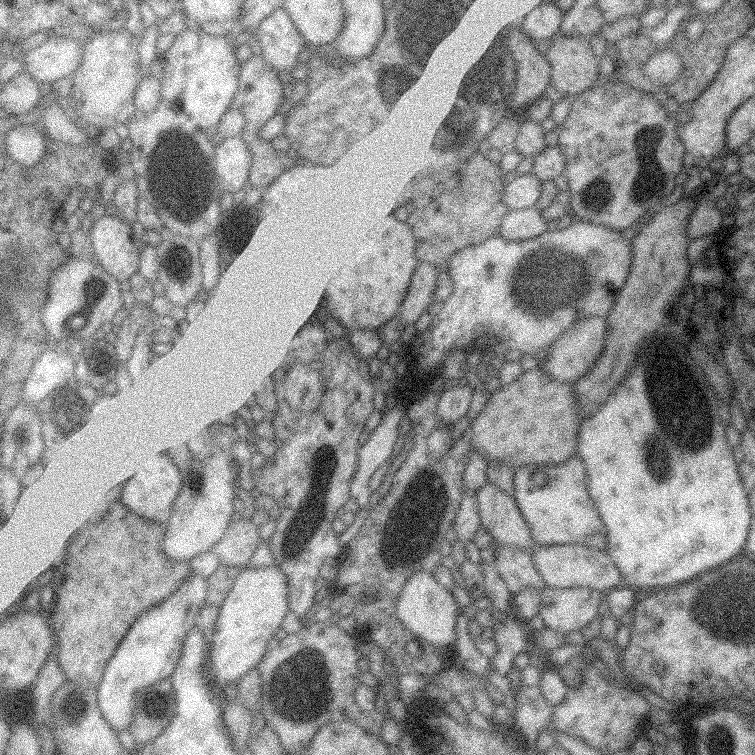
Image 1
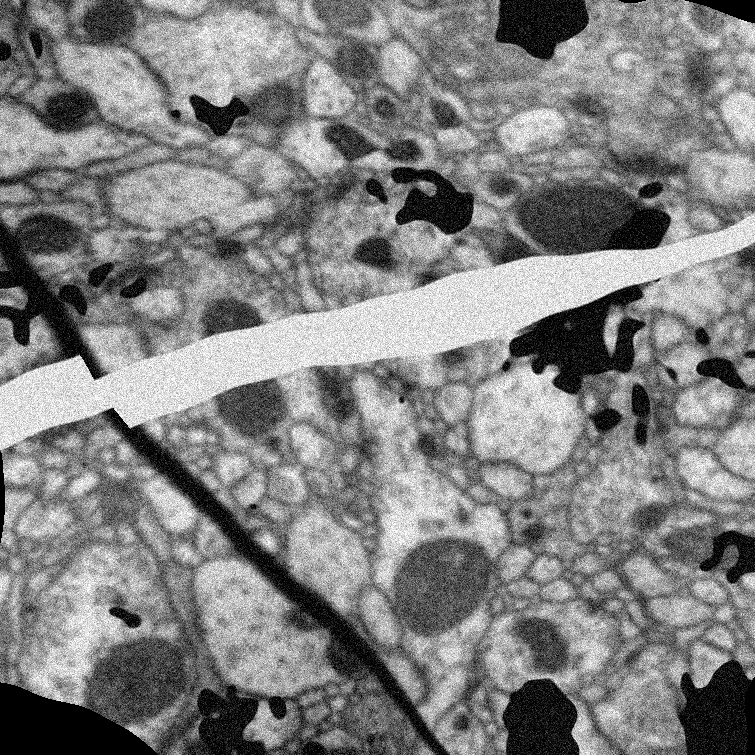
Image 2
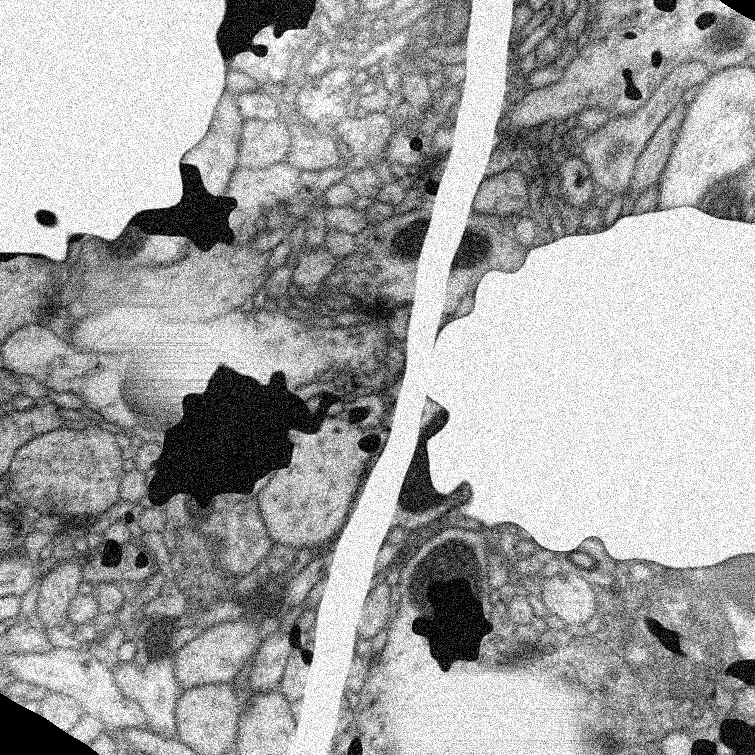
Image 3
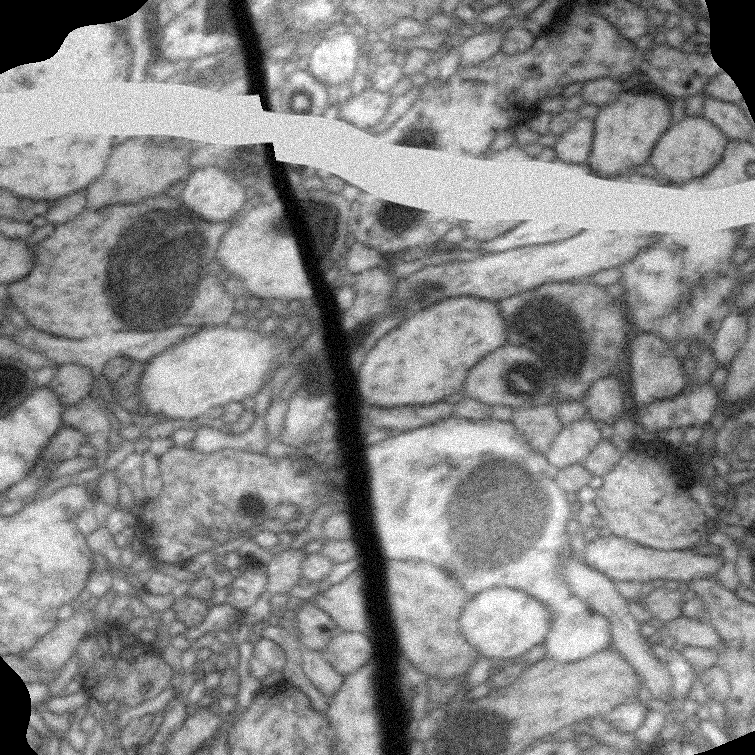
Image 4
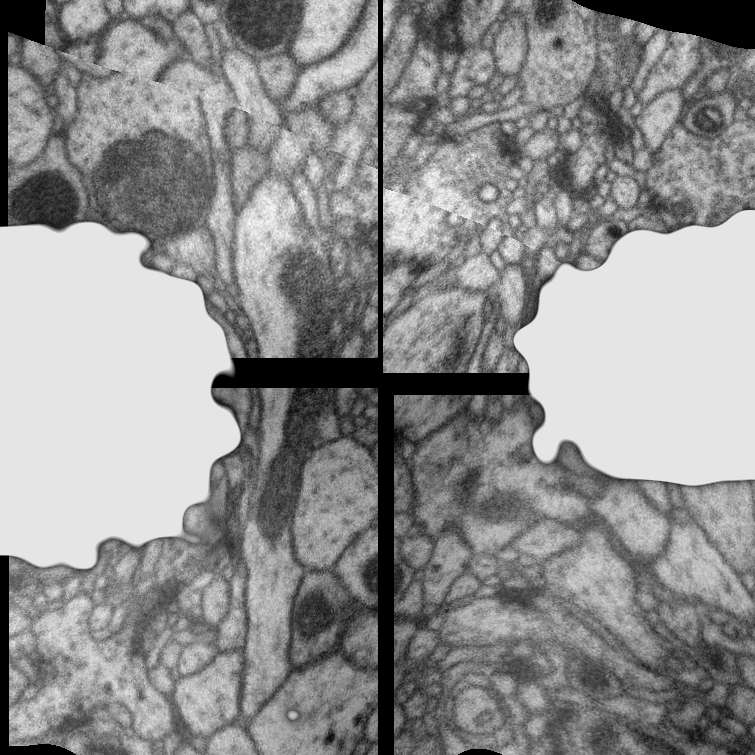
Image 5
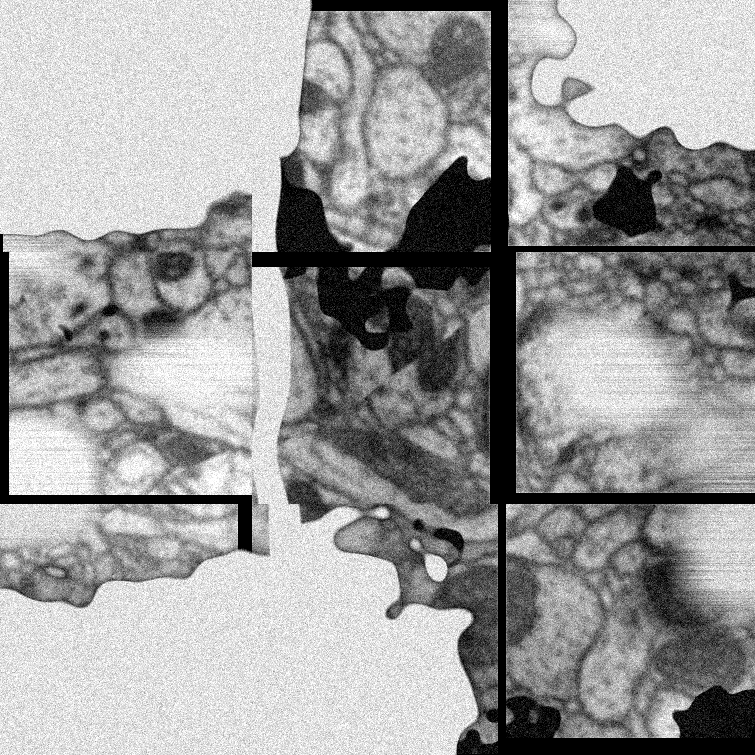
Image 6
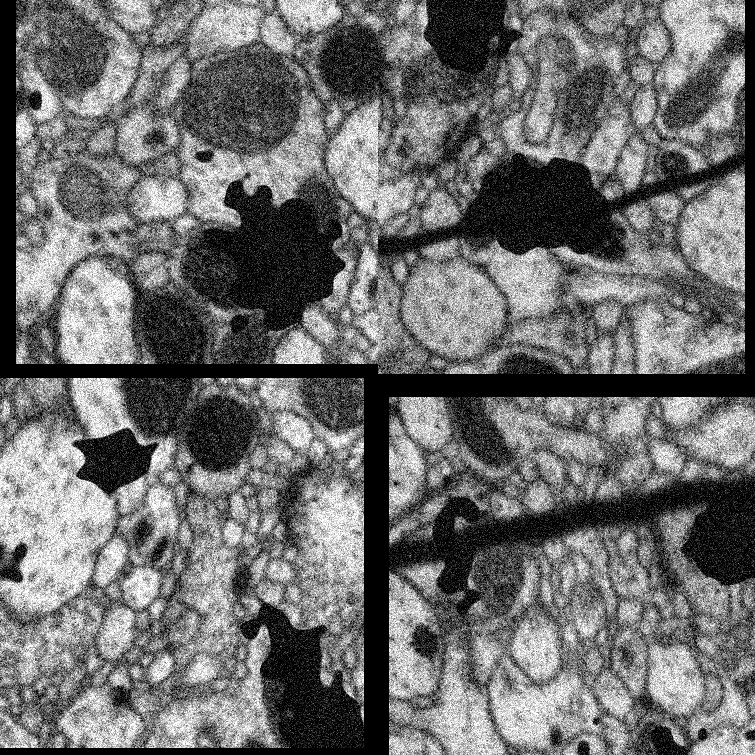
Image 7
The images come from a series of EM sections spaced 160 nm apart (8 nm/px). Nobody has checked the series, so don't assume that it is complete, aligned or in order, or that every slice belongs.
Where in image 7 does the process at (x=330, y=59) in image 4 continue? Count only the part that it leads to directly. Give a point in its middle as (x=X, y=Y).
(x=673, y=681)

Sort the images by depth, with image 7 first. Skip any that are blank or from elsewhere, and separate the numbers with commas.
7, 6, 5, 4, 3, 2, 1

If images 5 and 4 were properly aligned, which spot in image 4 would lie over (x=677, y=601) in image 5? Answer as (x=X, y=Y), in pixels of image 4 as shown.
(x=636, y=606)

